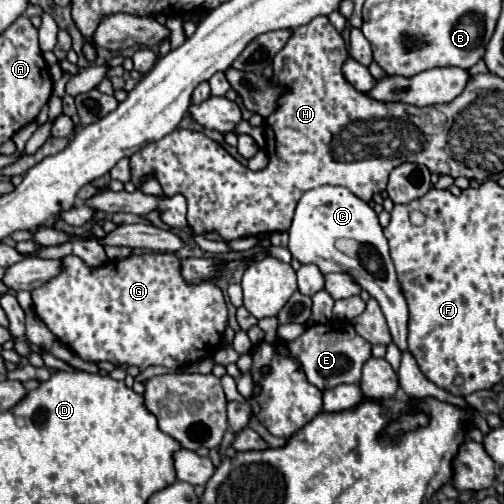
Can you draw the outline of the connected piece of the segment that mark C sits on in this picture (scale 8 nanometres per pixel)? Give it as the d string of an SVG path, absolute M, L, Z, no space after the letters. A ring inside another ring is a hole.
M322 185L310 189L296 205L288 235L288 249L292 257L298 257L300 263L312 263L322 273L348 273L362 289L366 289L370 297L378 301L388 321L392 341L400 351L406 351L408 305L400 293L400 283L396 281L396 271L388 253L388 241L378 223L378 215L366 201L356 197L348 187L340 185ZM338 239L348 239L348 253L336 247Z

